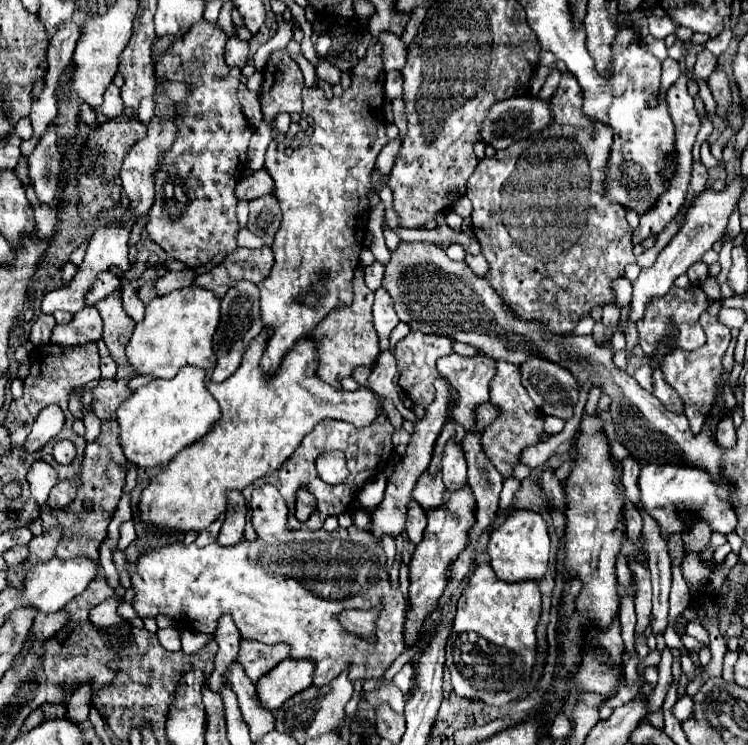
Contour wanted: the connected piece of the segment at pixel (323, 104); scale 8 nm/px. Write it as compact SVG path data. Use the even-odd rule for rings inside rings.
M375 42L367 48L365 58L357 62L353 68L353 80L347 90L339 98L327 98L321 88L305 88L303 90L303 102L305 102L305 114L313 118L313 134L307 146L301 146L293 150L289 156L283 156L281 160L267 160L265 170L273 178L273 192L279 198L283 222L273 242L273 254L275 264L267 280L259 284L261 290L261 318L265 328L273 328L273 336L267 342L267 350L261 358L261 368L265 374L273 374L279 366L281 356L303 336L309 336L311 330L323 320L333 308L337 306L349 306L353 300L351 280L353 272L359 266L359 252L363 250L363 238L367 232L367 218L369 218L369 192L373 190L371 184L371 172L375 166L375 160L383 146L389 142L385 136L385 116L377 114L383 112L385 102L385 70L381 62L381 50L383 44ZM317 272L327 272L329 278L323 282L327 288L327 296L319 296L319 302L315 308L303 306L301 302L295 302L295 296L303 296L305 292L311 292L311 284L319 280Z

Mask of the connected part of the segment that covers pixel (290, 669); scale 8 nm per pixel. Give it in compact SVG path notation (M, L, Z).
M283 660L269 674L257 680L257 698L265 710L277 712L287 698L307 690L313 682L313 662L309 660Z

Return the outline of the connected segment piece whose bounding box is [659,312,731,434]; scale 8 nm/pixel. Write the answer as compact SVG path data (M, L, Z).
M703 314L701 316L701 326L707 334L707 344L695 352L685 352L685 350L673 350L671 354L667 354L661 360L661 372L665 382L677 390L677 394L681 396L683 404L685 404L685 416L689 420L689 426L693 430L693 434L699 434L703 428L703 422L711 410L713 404L713 394L715 394L715 382L723 370L721 366L721 358L731 342L731 330L727 326L723 326L715 316L711 314Z

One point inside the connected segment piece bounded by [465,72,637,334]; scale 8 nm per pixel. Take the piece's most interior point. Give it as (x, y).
(555, 244)

